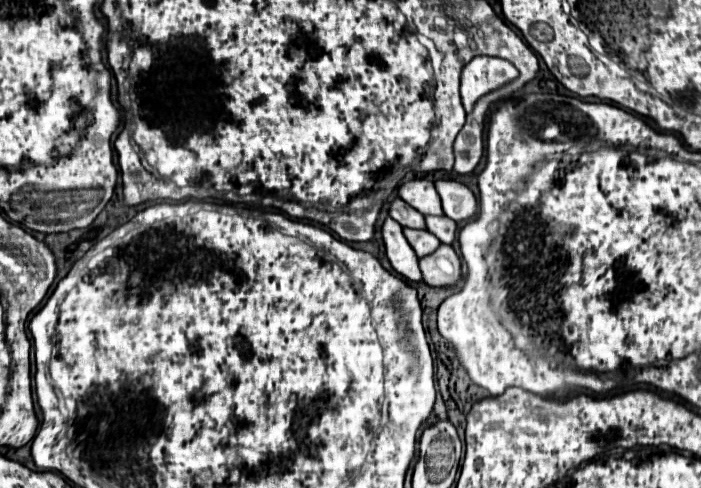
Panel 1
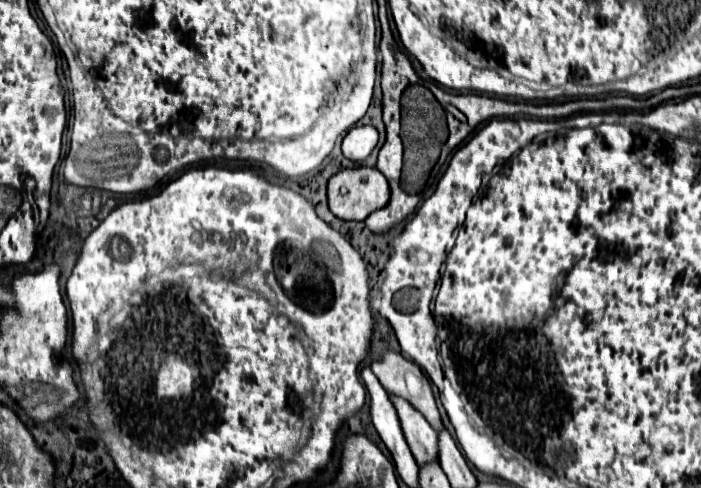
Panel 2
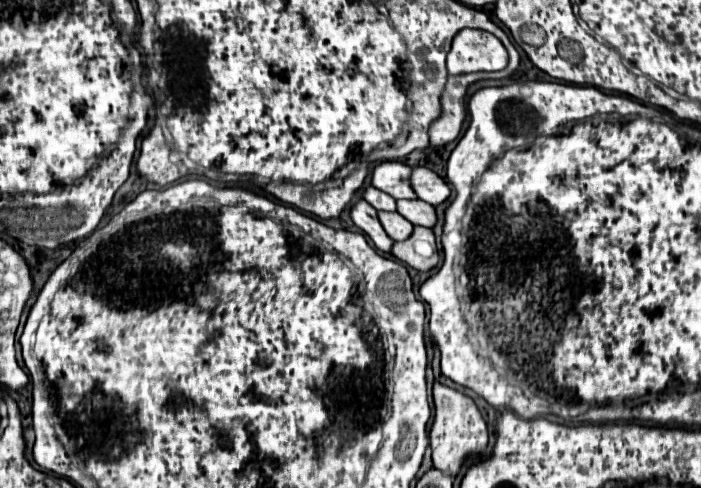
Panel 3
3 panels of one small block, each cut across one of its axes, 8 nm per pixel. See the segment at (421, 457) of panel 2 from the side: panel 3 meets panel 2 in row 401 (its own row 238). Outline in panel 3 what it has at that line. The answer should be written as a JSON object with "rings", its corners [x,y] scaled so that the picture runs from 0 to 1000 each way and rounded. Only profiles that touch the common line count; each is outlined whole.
{"rings":[[[539,430],[539,447],[545,467],[553,475],[553,484],[559,492],[579,492],[588,480],[588,459],[582,451],[576,451],[576,443],[571,443],[568,434],[545,434]]]}

